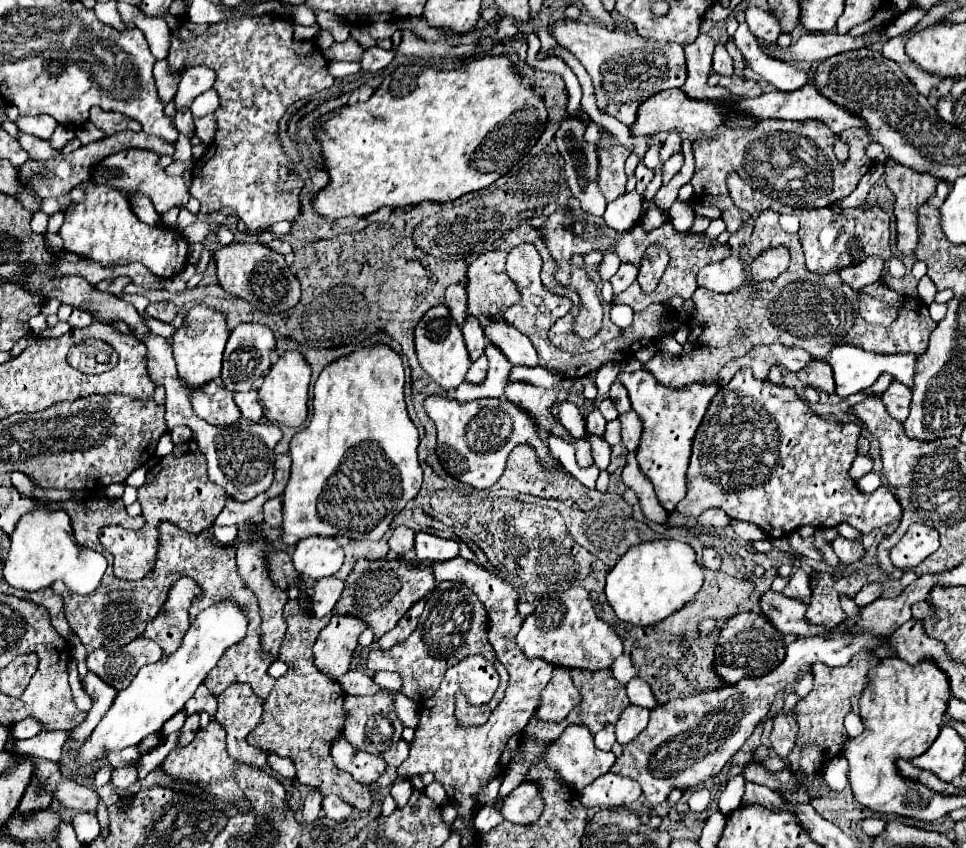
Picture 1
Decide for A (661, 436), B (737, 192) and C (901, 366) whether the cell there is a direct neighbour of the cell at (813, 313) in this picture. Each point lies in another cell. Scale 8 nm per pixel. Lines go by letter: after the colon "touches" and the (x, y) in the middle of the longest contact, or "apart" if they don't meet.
A: touches (672, 387)
B: touches (765, 210)
C: touches (870, 351)

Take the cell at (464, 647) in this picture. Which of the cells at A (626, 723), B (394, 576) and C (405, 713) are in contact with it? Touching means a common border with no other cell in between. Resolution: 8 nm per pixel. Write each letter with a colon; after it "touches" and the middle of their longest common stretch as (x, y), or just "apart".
A: apart
B: touches (431, 591)
C: touches (410, 698)

